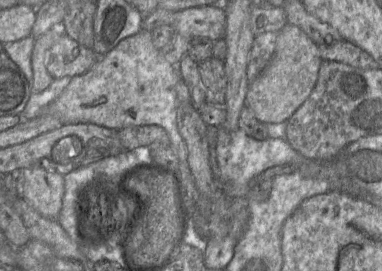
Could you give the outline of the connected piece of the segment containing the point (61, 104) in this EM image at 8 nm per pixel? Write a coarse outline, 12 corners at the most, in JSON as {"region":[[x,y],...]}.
{"region":[[140,30],[72,77],[42,114],[158,125],[179,164],[177,66]]}

